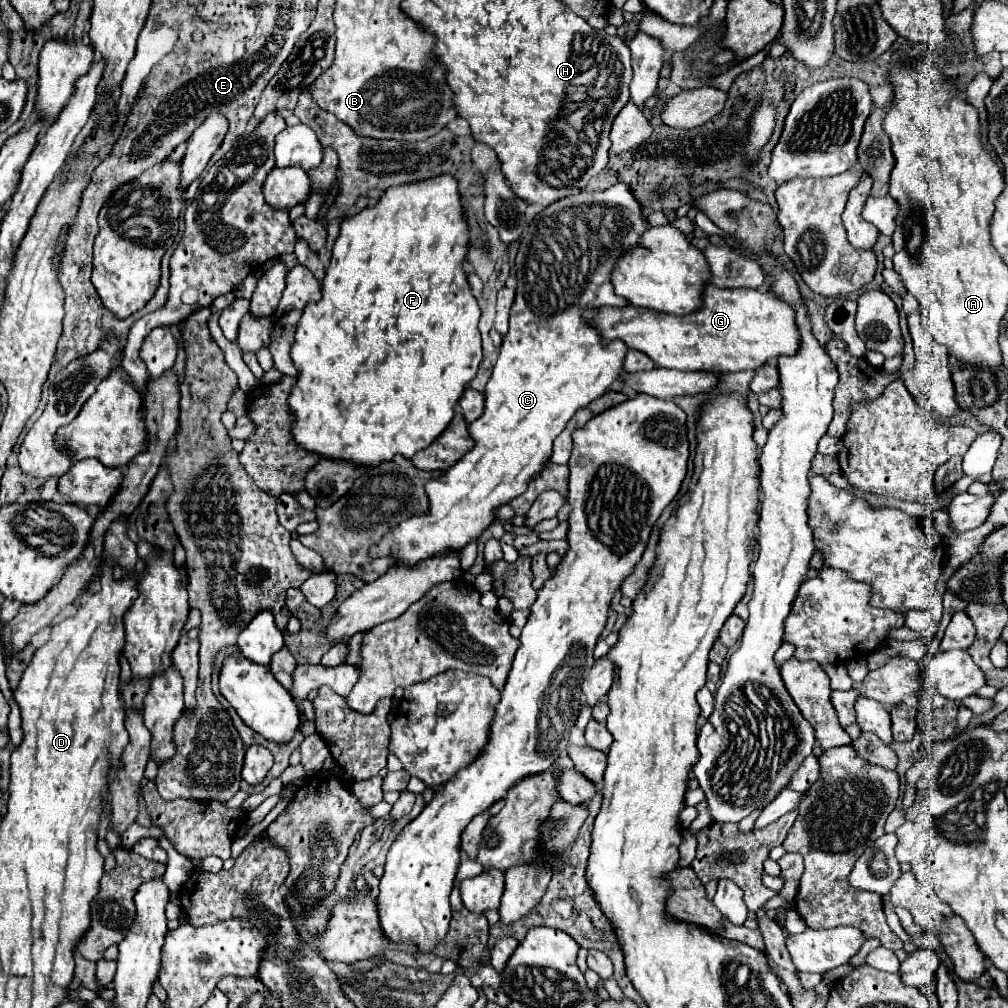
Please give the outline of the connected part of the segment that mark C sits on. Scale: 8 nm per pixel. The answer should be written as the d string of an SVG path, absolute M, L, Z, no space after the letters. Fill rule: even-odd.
M616 183L614 187L602 193L580 191L570 199L560 199L552 203L534 217L518 247L518 291L510 311L510 329L504 335L496 367L486 383L484 413L480 419L468 425L470 437L476 445L442 477L430 479L426 483L426 495L430 499L428 513L406 519L404 523L394 527L376 547L370 547L370 559L394 557L396 565L402 567L392 567L386 575L378 577L372 583L366 583L338 607L336 615L326 627L326 639L330 645L346 643L356 633L370 631L380 623L396 619L406 611L406 607L416 603L430 587L434 587L434 583L442 583L444 579L458 579L462 575L458 561L460 553L450 555L450 551L462 551L468 543L482 537L482 533L496 519L494 511L502 505L508 505L514 497L522 495L528 483L540 475L544 463L552 455L552 441L564 431L568 419L578 409L604 395L606 389L614 383L616 375L622 371L622 361L628 349L622 345L622 341L614 341L604 347L598 339L598 331L582 319L582 313L592 307L628 305L626 299L614 293L614 287L610 283L610 271L616 257L620 257L626 247L636 245L638 237L646 229L648 223L644 221L642 207L632 195L630 187L626 187L626 183Z

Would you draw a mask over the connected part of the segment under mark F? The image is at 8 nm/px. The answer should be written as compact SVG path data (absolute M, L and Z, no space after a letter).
M440 175L420 183L392 187L382 195L382 199L374 207L368 207L342 223L340 237L334 243L332 261L322 281L322 299L316 303L308 303L304 307L302 317L296 325L294 345L290 349L290 357L294 361L294 367L298 369L296 383L288 397L288 407L296 417L290 435L294 443L298 443L298 447L314 451L324 459L342 459L356 467L376 467L378 463L394 459L394 455L410 459L416 451L426 449L450 425L456 401L466 391L466 385L474 379L478 365L482 361L482 345L478 331L480 307L470 291L466 273L462 269L462 263L466 259L466 247L468 247L468 225L462 215L458 183L450 175Z

